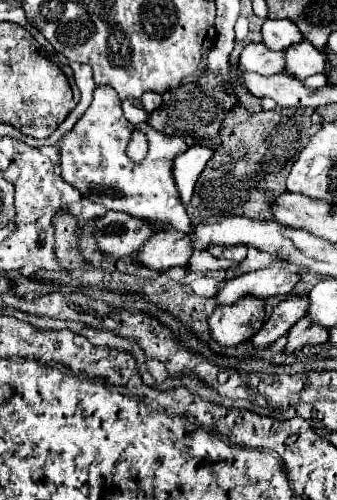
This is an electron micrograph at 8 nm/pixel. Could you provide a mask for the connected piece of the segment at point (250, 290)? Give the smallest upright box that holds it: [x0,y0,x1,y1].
[216,268,300,306]

